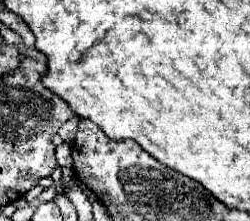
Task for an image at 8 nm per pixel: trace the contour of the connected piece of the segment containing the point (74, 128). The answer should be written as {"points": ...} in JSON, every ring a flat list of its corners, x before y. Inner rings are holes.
{"points":[[75,115,60,127,58,134,64,142,72,143,74,141,76,133,78,131,79,120,80,118]]}

